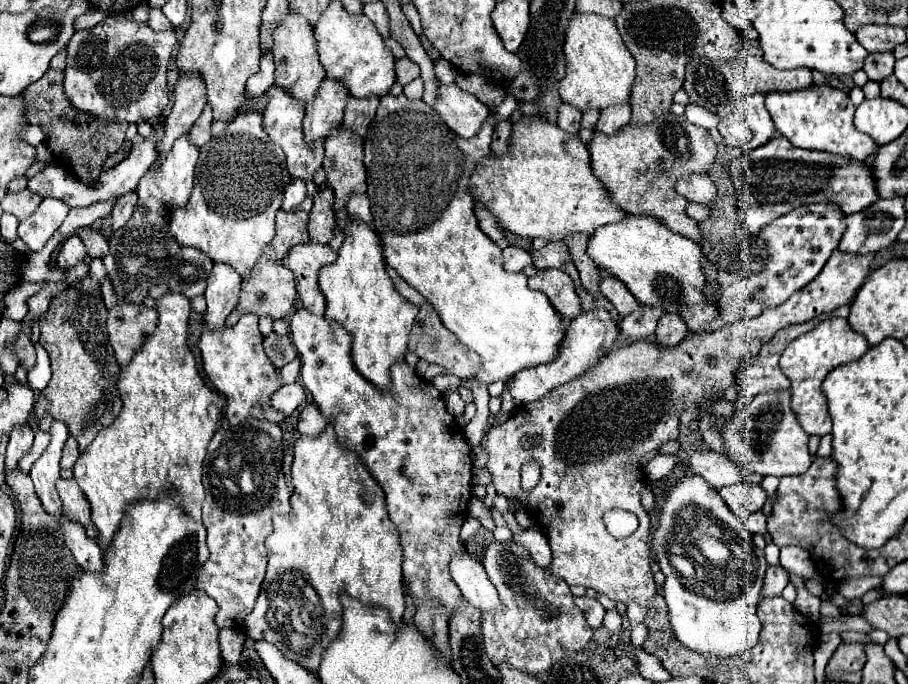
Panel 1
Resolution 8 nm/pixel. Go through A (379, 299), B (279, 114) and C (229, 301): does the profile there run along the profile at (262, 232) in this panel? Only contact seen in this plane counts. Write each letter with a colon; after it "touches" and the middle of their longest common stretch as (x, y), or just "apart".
A: apart
B: touches (276, 144)
C: touches (231, 266)

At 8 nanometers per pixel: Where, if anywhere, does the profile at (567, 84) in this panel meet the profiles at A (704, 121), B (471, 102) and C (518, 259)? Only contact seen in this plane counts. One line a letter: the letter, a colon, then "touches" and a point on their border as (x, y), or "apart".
A: apart
B: apart
C: apart

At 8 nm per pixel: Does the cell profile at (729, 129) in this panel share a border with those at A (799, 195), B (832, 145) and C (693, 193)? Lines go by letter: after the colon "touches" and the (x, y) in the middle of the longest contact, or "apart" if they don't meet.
A: touches (765, 143)
B: touches (769, 113)
C: apart

